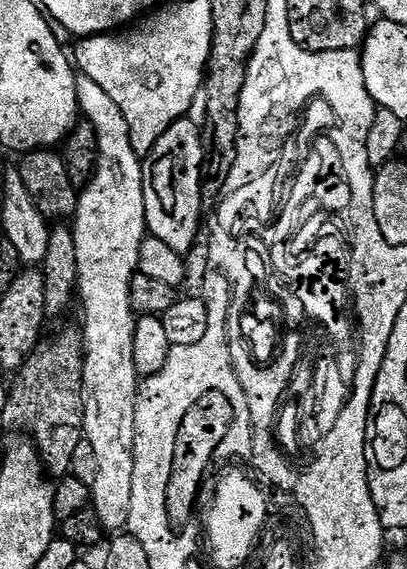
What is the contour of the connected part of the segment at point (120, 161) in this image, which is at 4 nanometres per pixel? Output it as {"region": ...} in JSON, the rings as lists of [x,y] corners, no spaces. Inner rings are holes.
{"region":[[[84,76],[77,79],[77,105],[84,121],[91,124],[97,137],[97,165],[94,168],[93,177],[80,191],[77,199],[77,211],[71,219],[71,229],[75,240],[75,260],[77,261],[77,288],[79,291],[79,306],[85,313],[85,326],[83,325],[83,341],[85,343],[85,363],[83,364],[83,408],[85,409],[85,433],[84,441],[91,444],[92,451],[95,452],[95,480],[91,487],[91,509],[97,516],[97,523],[105,532],[121,532],[128,527],[129,513],[131,512],[131,476],[133,475],[133,436],[135,430],[135,404],[137,402],[137,387],[139,385],[139,375],[133,363],[133,341],[135,340],[135,324],[138,315],[134,313],[131,306],[131,284],[135,274],[138,273],[137,261],[139,260],[139,248],[147,236],[145,225],[145,201],[143,200],[143,176],[141,175],[142,159],[131,148],[131,136],[127,128],[127,120],[123,120],[123,112],[119,112],[119,104],[95,84],[95,80]]]}

